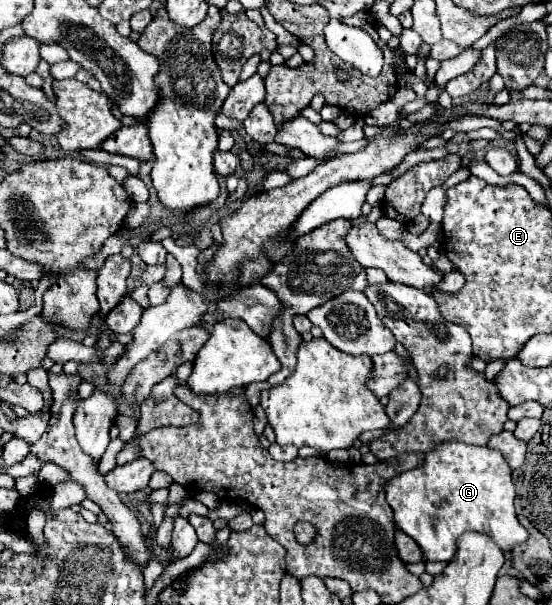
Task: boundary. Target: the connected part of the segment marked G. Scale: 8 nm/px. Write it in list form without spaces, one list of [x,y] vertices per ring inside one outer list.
[[[449,441],[435,451],[425,455],[425,465],[421,469],[405,471],[397,477],[393,477],[387,487],[387,503],[391,505],[395,513],[395,525],[407,533],[423,551],[425,561],[445,561],[449,563],[455,557],[457,551],[457,539],[467,533],[483,533],[489,535],[503,553],[511,553],[513,547],[519,543],[525,543],[529,539],[529,533],[521,523],[517,521],[515,513],[515,487],[511,481],[511,469],[505,463],[503,455],[489,447],[477,447],[477,445],[465,445],[459,441]]]

